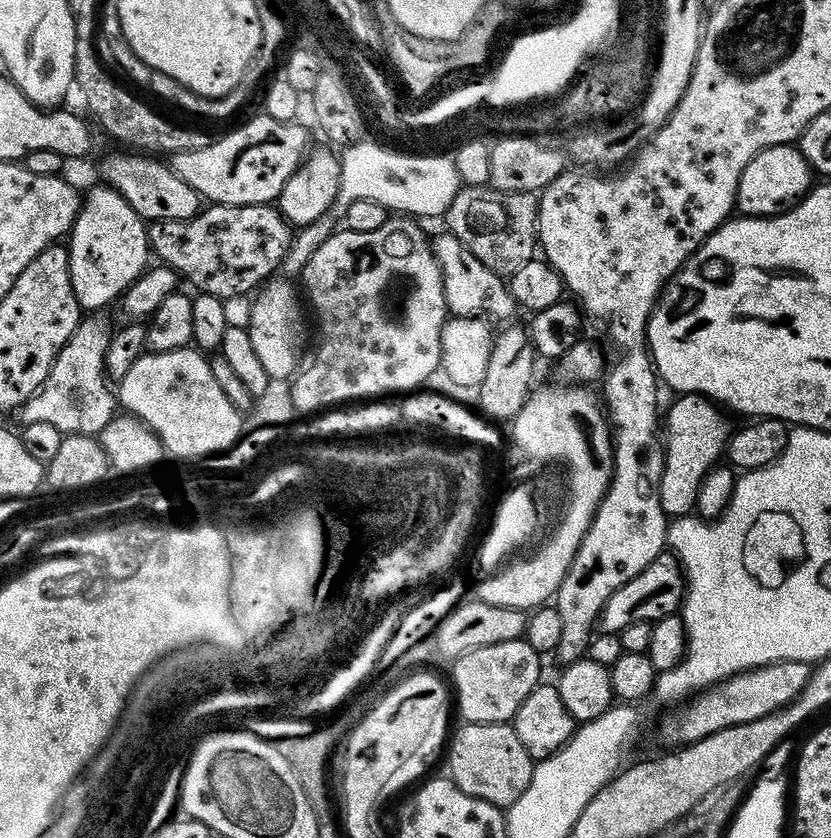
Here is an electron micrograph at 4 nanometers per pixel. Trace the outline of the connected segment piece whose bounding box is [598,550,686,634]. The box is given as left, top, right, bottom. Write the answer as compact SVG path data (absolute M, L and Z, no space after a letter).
M671 551L660 552L658 558L654 558L654 562L646 566L646 570L642 570L642 574L634 574L630 582L618 586L618 590L610 594L606 606L600 612L599 631L606 634L618 634L626 630L626 626L631 626L633 622L652 624L673 615L681 607L685 587L684 569L680 567L680 561Z

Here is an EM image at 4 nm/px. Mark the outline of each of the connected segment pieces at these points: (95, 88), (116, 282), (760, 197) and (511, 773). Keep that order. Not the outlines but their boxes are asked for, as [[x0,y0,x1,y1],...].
[[74,6,214,154],[66,186,150,310],[735,144,813,216],[446,723,534,810]]

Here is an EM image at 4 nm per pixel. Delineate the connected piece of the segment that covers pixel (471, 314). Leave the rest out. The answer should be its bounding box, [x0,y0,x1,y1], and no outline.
[431,231,518,322]

